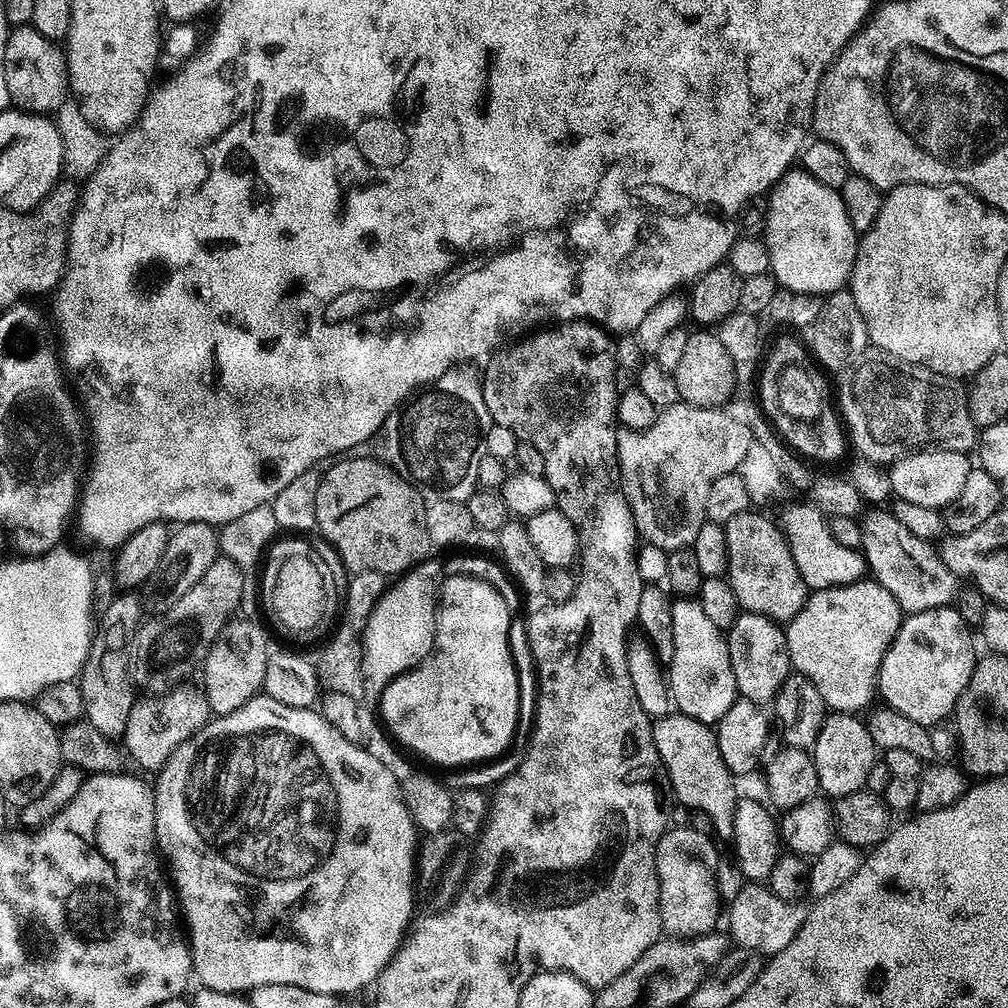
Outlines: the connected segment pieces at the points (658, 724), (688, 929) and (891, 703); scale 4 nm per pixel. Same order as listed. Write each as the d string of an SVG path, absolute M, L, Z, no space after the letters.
M673 711L667 716L659 717L653 723L652 733L658 746L660 760L664 763L670 792L672 788L673 794L681 800L679 803L685 809L705 812L713 822L713 831L717 837L731 837L738 799L738 780L722 760L722 750L718 748L715 731L707 724Z
M691 826L669 827L658 842L656 873L660 887L660 926L669 937L706 936L716 928L719 920L721 923L722 897L711 856L715 842L711 835L699 833Z
M956 606L922 610L905 615L880 667L879 699L887 707L898 710L898 714L906 714L906 718L911 718L924 728L935 729L935 724L942 723L947 716L949 719L955 713L958 698L962 690L966 690L966 682L970 682L970 674L978 659L978 651L976 652L975 646L972 645L972 636L974 640L973 629L968 621L962 618L959 607Z

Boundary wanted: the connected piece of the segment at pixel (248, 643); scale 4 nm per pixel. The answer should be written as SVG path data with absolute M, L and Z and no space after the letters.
M240 619L229 620L210 646L202 665L204 671L202 691L208 699L209 709L216 716L225 716L238 710L238 706L250 702L250 698L261 695L264 687L270 641L262 625L255 624L252 620Z

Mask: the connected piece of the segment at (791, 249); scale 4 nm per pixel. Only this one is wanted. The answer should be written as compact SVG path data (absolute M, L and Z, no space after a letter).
M789 170L767 193L766 199L768 213L762 239L770 254L770 271L777 285L802 295L816 296L843 289L852 279L858 233L850 226L850 217L846 214L846 206L842 206L839 191L822 186L818 178L806 171Z

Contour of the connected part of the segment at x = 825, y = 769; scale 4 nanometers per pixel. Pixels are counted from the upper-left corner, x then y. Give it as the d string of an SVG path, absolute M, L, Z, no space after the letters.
M832 712L825 716L824 726L810 755L818 770L820 792L828 798L865 791L870 770L878 762L878 749L874 738L870 738L867 723L859 715L850 712Z

